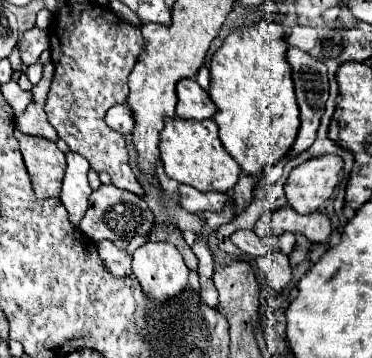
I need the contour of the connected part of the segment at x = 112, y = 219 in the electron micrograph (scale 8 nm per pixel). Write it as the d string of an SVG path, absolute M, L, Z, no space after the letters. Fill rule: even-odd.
M100 186L100 190L92 192L90 196L90 204L86 210L86 216L80 222L80 230L92 238L94 242L98 240L132 240L134 236L144 236L152 230L152 212L146 206L146 202L132 194L132 192L124 192L116 186Z

